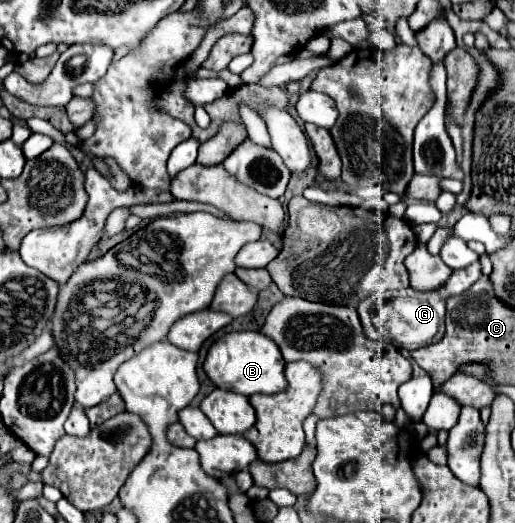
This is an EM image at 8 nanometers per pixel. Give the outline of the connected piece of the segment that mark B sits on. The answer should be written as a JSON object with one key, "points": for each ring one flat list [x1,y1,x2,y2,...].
{"points":[[235,331,217,339,203,363,203,371,215,387,251,397,255,393,279,393,285,389,285,361,273,339,259,331]]}

